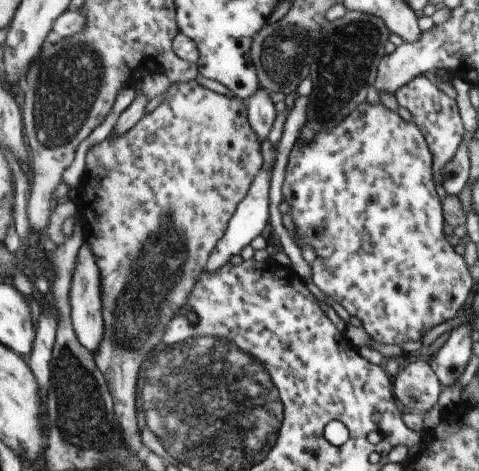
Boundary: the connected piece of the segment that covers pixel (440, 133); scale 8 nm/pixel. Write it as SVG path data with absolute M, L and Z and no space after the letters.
M424 75L409 80L408 83L394 92L394 97L398 106L409 111L412 123L416 124L423 132L428 148L432 149L433 153L433 174L440 182L442 178L440 176L441 167L448 160L451 160L459 142L461 142L461 136L463 136L463 124L459 118L457 106L455 106L455 99L451 100L449 96L439 92L439 88L435 88L435 84L431 84Z

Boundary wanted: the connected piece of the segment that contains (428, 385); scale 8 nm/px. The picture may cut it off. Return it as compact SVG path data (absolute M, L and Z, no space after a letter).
M417 360L408 363L396 374L393 381L393 396L397 397L403 410L429 410L431 406L435 406L442 386L439 386L440 379L433 371L427 366L427 362Z

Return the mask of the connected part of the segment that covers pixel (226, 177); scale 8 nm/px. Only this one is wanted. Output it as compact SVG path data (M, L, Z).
M195 79L187 82L170 83L167 90L161 94L161 103L152 112L143 115L124 135L121 137L108 136L90 147L86 152L84 171L79 184L74 188L76 199L73 203L77 212L81 212L79 226L85 241L90 244L100 274L100 303L104 329L94 360L111 391L115 417L120 424L120 432L123 433L124 446L134 455L142 446L139 426L136 424L136 399L141 367L161 346L160 340L168 322L174 316L186 312L186 304L188 303L188 296L192 294L192 288L196 286L200 274L206 270L207 260L211 257L211 252L215 250L217 242L223 238L224 232L227 230L228 220L235 214L237 206L243 202L248 186L261 166L258 138L252 125L247 124L247 119L245 106L237 97L229 98L229 96L217 94L217 92L201 86Z

